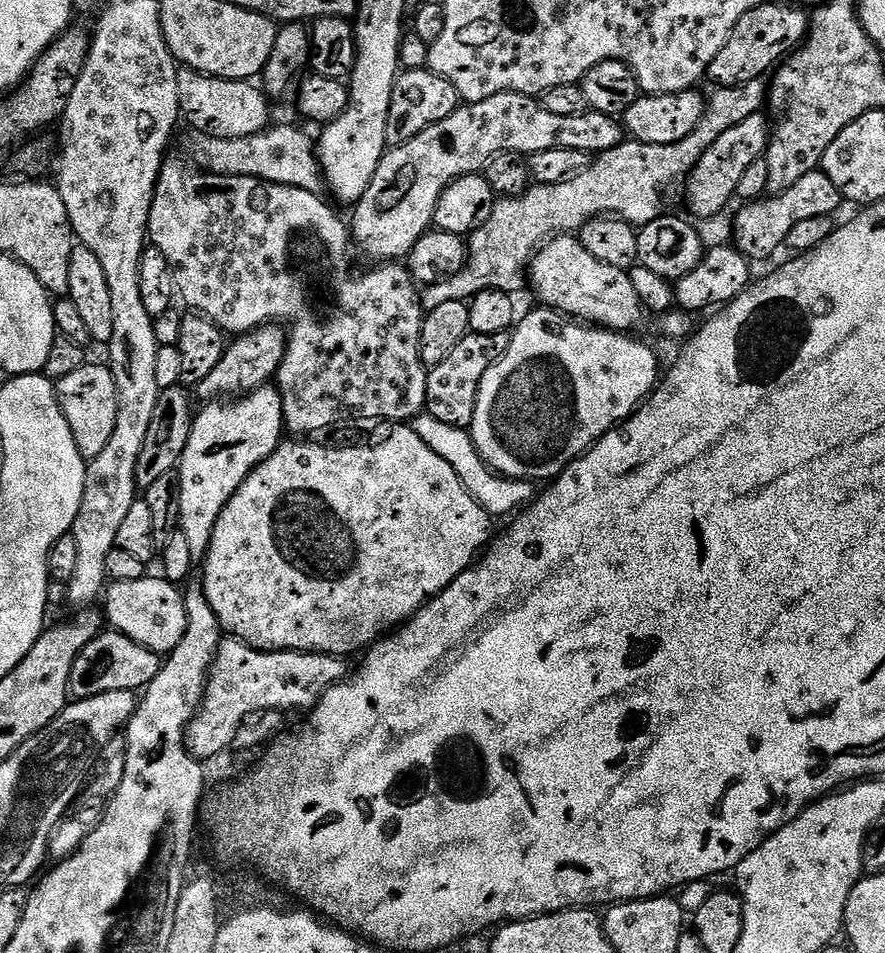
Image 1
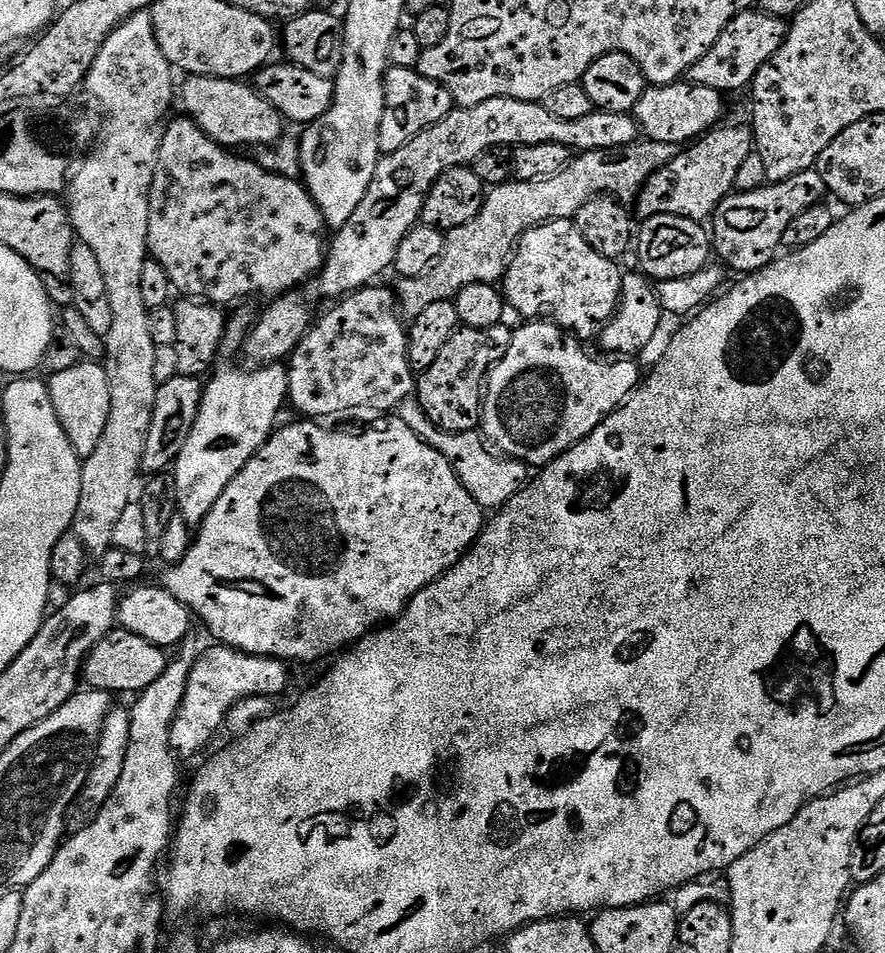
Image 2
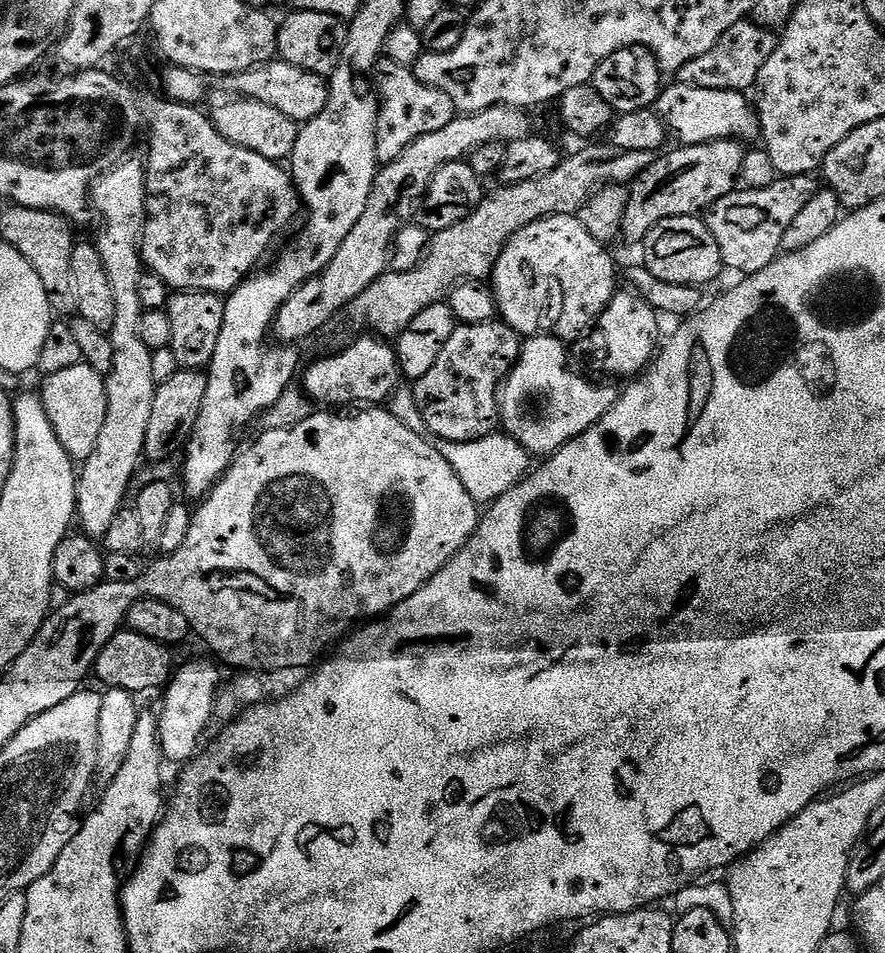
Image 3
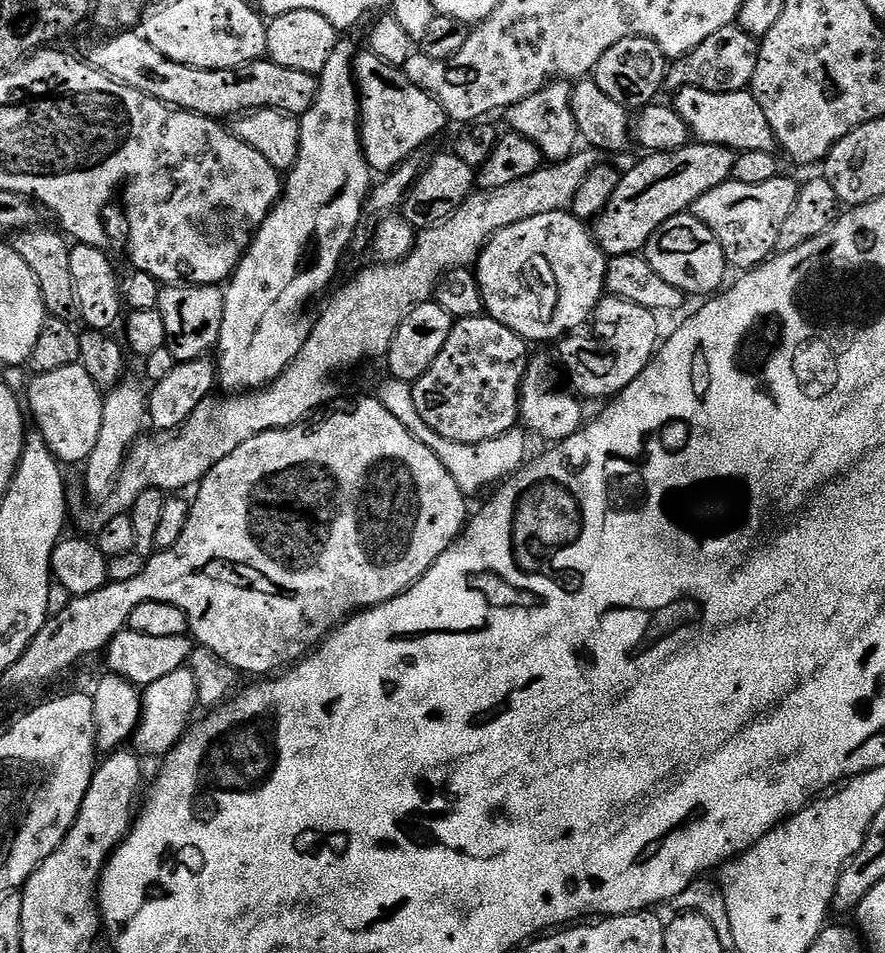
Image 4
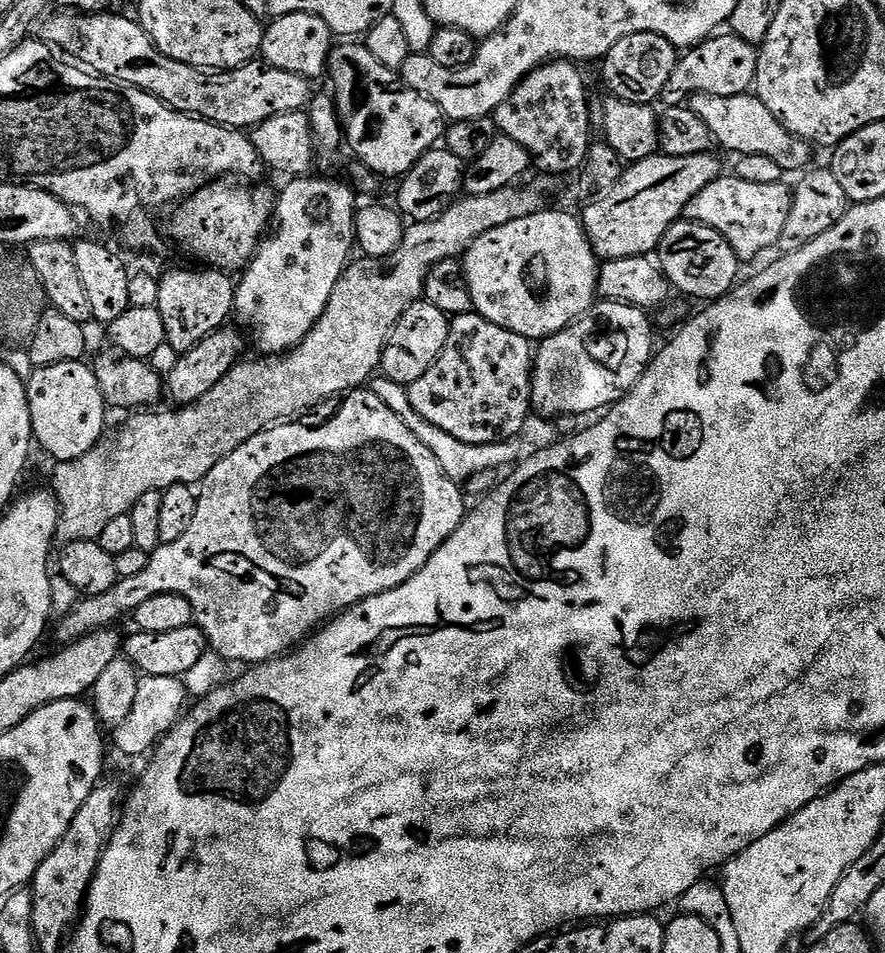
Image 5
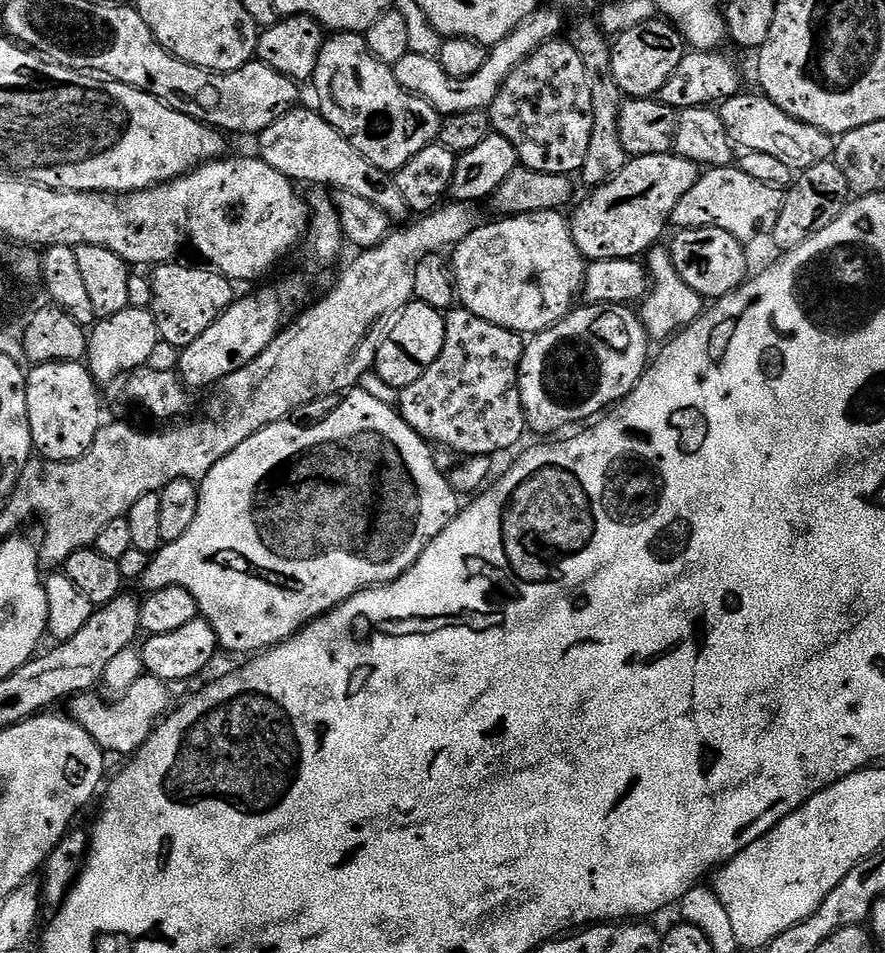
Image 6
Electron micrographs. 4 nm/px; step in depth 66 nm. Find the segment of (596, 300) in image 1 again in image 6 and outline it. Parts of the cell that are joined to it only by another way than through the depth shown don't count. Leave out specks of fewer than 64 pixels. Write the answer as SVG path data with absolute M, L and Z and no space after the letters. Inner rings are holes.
M560 210L531 212L496 218L493 224L481 223L473 228L465 240L455 245L451 253L453 256L450 256L450 271L463 308L470 314L478 314L478 318L486 318L486 322L494 326L518 332L524 338L544 332L559 320L567 318L583 293L586 261L572 237L569 217L564 215Z

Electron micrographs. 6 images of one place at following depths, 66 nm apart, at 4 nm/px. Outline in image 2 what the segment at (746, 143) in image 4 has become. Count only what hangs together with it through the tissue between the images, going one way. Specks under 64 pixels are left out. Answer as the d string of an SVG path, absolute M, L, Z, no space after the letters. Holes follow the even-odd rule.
M691 82L648 86L635 106L634 115L647 139L684 146L707 136L723 121L720 119L724 116L724 100L725 97L718 90Z

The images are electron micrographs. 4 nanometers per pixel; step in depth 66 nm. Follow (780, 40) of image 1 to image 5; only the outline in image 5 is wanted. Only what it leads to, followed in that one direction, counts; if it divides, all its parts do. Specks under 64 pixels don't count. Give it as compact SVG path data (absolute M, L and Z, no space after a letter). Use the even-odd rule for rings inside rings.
M716 34L694 48L687 49L677 59L674 74L666 82L663 103L668 106L680 106L691 101L693 96L743 96L753 91L758 70L757 45L748 44L742 38L731 34Z

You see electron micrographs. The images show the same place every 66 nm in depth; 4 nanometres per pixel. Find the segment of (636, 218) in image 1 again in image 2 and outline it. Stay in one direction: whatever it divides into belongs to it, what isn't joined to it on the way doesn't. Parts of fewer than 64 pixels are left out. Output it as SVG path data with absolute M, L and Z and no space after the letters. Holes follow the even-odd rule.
M641 138L634 144L626 145L625 148L595 148L592 152L581 152L570 161L566 171L545 180L513 178L507 184L489 187L482 210L478 212L478 218L474 218L474 222L466 222L466 226L458 226L447 232L444 255L437 263L433 264L431 270L425 276L399 281L398 304L403 315L415 318L418 314L422 314L422 310L434 306L434 302L455 301L456 295L471 284L499 285L508 273L508 266L516 254L517 244L531 228L536 228L539 224L547 224L550 220L572 220L578 214L578 210L582 210L582 206L586 206L586 202L590 202L593 196L611 194L621 201L631 201L639 196L645 182L675 159L677 153L677 145Z

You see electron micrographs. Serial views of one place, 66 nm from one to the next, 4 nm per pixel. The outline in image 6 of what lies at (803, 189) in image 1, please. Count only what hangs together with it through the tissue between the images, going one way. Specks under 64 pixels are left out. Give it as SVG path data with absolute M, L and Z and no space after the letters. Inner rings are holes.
M739 166L726 168L710 168L696 179L694 186L682 194L682 202L674 206L671 218L677 229L717 228L726 230L726 234L734 234L740 243L748 246L751 240L759 236L767 237L778 222L778 214L782 214L784 192L774 186L766 186L762 182L754 182L750 174L742 174Z

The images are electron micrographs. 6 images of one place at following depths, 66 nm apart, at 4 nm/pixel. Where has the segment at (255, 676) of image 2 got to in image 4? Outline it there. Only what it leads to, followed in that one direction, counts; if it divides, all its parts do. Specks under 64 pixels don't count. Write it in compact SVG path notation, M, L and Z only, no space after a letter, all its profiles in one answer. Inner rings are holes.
M188 666L174 670L174 674L166 674L166 678L158 678L158 682L147 685L143 689L140 702L140 725L136 727L134 737L134 745L136 744L137 748L135 751L145 757L146 755L157 756L157 758L167 756L172 747L188 731L190 721L193 719L192 711L197 708L195 674Z

